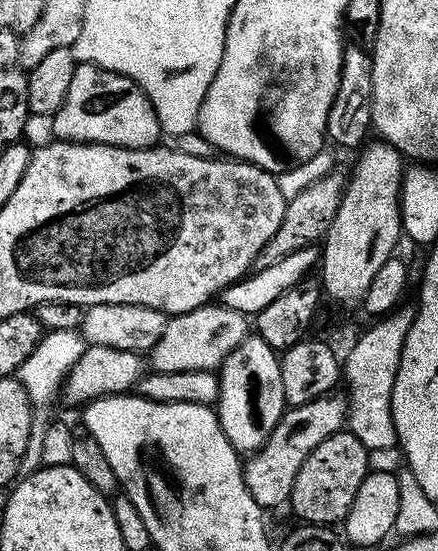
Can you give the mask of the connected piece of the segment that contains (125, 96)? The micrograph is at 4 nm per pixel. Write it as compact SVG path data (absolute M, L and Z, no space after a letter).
M80 62L72 75L72 85L60 112L52 119L53 137L69 142L104 142L124 148L148 148L159 145L163 137L162 122L158 119L152 100L128 76L108 68Z

